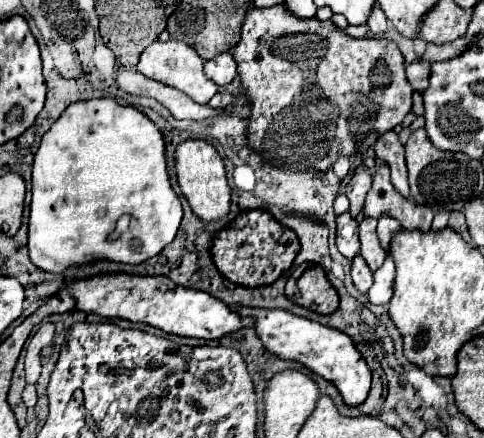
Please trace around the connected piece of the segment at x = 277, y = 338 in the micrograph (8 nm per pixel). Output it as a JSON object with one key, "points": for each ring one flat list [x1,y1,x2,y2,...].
{"points":[[239,308,239,312,247,314,255,320,255,332,271,354,275,354,283,360,297,360,311,372,333,382,339,388,343,400,351,406,355,406,367,398,369,386,371,386,371,370,367,368,365,360,355,350,355,346,347,334,343,334,341,330,331,330,329,326,323,326,319,322,311,322,307,318,295,316,281,308,275,308,275,310]]}

